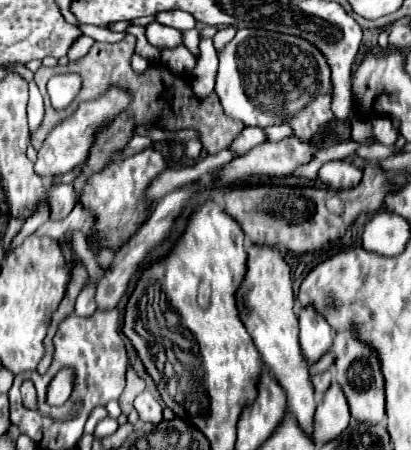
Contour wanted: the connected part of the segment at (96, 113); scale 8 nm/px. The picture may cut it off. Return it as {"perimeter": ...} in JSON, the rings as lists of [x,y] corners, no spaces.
{"perimeter":[[[110,88],[106,94],[102,94],[94,102],[80,102],[78,110],[64,120],[64,124],[58,124],[48,138],[44,140],[44,146],[38,150],[38,160],[34,164],[34,172],[38,176],[60,176],[60,172],[72,172],[76,170],[88,156],[88,148],[92,144],[92,136],[98,128],[108,124],[108,120],[114,120],[118,112],[122,112],[130,102],[128,92],[122,92],[120,88]]]}

